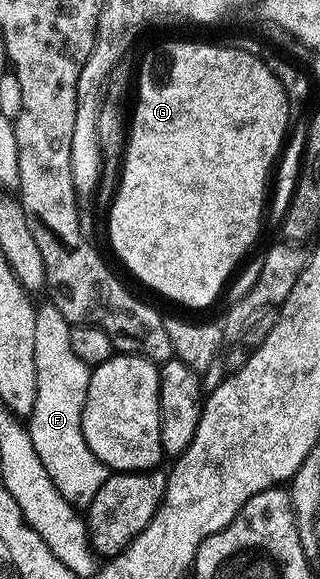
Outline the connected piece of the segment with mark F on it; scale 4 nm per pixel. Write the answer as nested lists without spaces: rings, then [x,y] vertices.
[[[53,304],[41,305],[36,311],[34,368],[38,372],[38,388],[34,396],[34,408],[26,418],[34,449],[50,480],[64,494],[72,496],[75,490],[95,492],[107,481],[110,470],[90,450],[83,435],[83,406],[92,371],[85,362],[78,360],[74,348],[70,348],[70,323]]]

